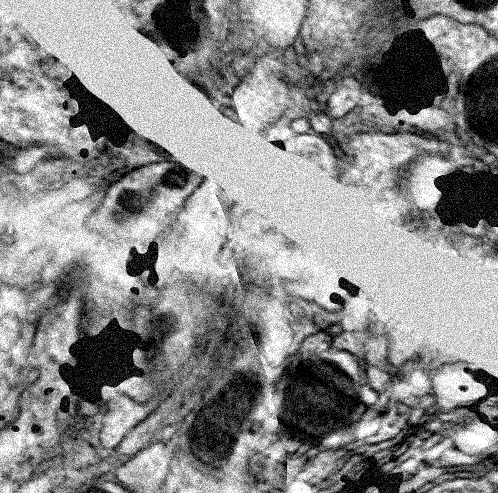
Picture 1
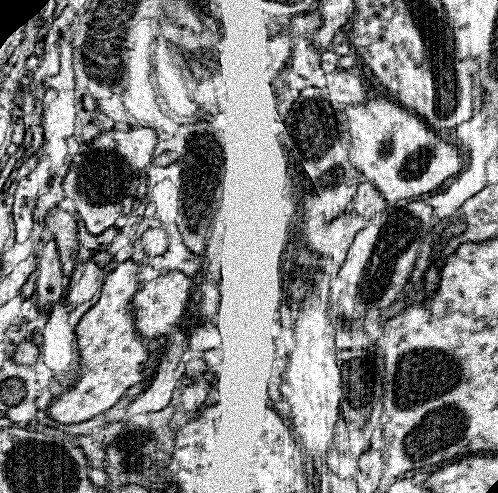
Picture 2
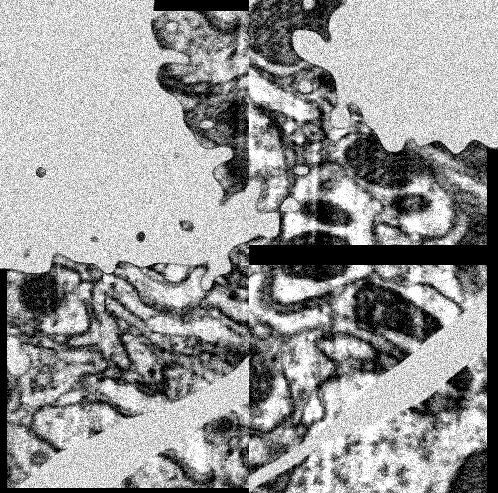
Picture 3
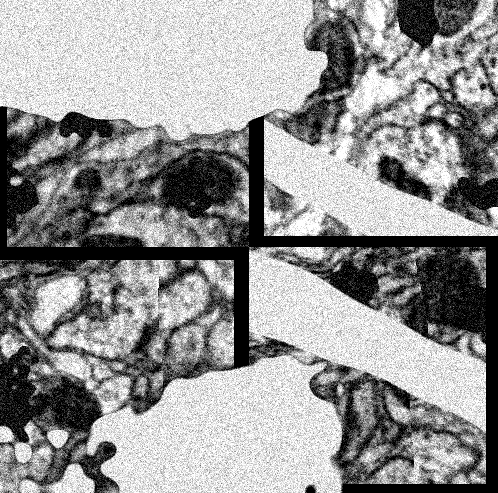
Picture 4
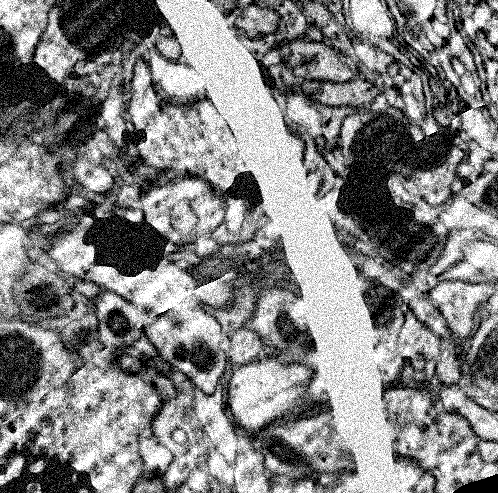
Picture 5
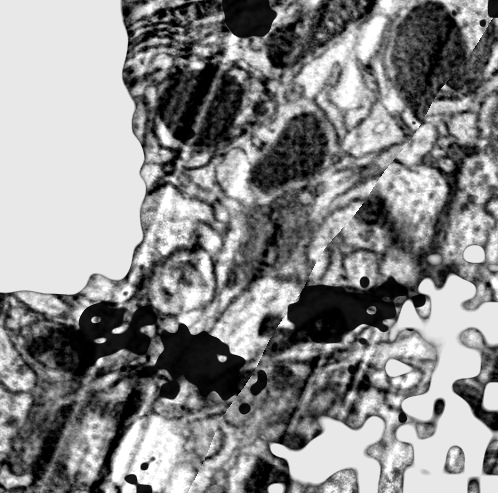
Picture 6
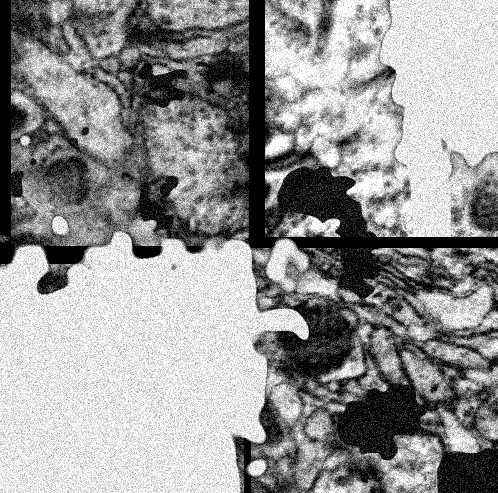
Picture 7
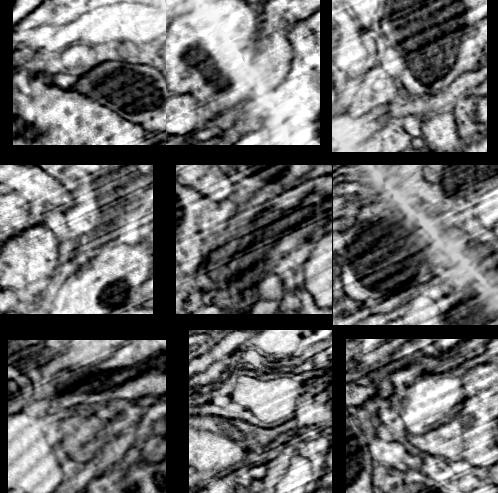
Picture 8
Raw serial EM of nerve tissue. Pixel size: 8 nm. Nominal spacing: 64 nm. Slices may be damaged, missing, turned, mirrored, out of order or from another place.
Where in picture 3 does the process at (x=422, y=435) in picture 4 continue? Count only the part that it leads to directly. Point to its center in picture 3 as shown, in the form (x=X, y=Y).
(x=196, y=54)

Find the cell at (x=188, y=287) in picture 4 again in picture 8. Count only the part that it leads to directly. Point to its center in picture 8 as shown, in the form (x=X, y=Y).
(x=32, y=256)

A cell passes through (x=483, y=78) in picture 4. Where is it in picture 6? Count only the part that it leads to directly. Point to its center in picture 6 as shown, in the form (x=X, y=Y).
(x=464, y=127)

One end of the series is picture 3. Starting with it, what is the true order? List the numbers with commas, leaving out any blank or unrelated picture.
3, 2, 7, 5, 1, 6, 8, 4

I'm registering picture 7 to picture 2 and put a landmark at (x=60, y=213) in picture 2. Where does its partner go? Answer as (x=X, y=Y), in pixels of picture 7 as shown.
(x=377, y=333)

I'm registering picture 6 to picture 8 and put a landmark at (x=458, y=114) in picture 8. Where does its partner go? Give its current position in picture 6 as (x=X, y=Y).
(x=487, y=114)

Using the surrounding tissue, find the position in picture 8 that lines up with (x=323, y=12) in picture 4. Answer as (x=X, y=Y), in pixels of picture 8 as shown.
(x=481, y=225)

